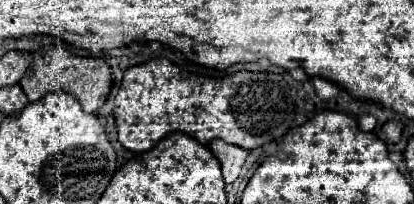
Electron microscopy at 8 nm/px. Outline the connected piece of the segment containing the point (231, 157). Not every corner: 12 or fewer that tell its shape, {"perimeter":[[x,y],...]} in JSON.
{"perimeter":[[223,140],[209,144],[221,164],[225,184],[233,184],[247,150]]}

